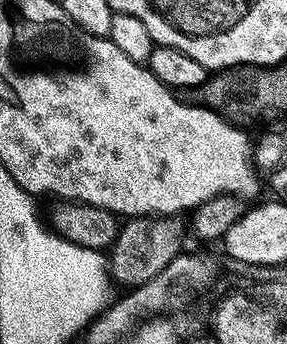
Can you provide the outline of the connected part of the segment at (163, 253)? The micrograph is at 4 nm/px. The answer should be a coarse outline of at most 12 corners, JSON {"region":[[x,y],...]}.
{"region":[[178,216],[126,219],[109,252],[116,285],[139,288],[180,255]]}

